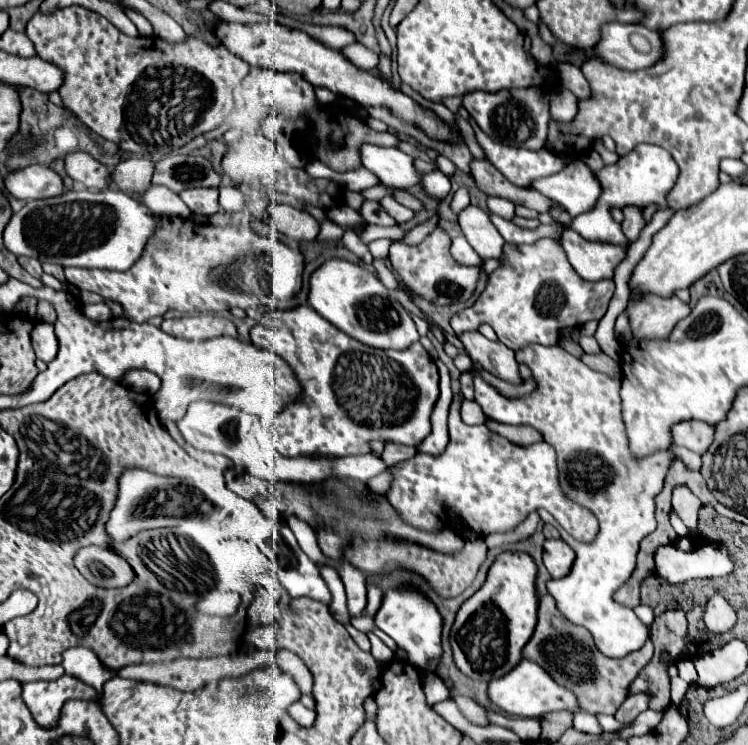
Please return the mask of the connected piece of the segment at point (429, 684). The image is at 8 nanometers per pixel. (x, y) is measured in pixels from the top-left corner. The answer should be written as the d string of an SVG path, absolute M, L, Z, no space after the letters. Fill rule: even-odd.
M422 671L422 687L426 693L426 701L428 705L434 705L438 701L448 699L448 687L442 683L442 679L430 671Z

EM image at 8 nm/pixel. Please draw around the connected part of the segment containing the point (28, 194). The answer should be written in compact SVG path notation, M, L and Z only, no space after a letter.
M34 163L4 177L4 185L16 199L46 199L62 193L62 179L50 167Z

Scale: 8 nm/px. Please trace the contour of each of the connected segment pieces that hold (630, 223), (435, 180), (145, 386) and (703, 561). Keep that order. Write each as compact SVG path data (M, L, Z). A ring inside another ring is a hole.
M636 205L624 207L624 221L622 221L622 231L630 241L636 241L640 237L640 231L646 227L646 219L642 215L642 209Z
M434 169L432 173L428 173L424 179L422 179L422 187L436 199L444 199L448 193L450 193L450 179L440 171L440 169Z
M128 369L124 373L124 377L120 379L120 383L124 383L126 387L134 389L134 391L148 391L148 393L156 393L160 387L160 379L154 377L154 373L144 371L144 369Z
M708 543L696 551L684 553L674 545L658 547L654 553L656 573L672 585L698 577L722 577L732 571L728 551L724 545Z

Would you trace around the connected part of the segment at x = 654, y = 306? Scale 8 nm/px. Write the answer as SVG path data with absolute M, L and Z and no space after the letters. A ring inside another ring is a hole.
M650 295L648 299L630 299L628 315L636 339L668 339L676 323L690 315L690 305L678 297L660 299Z

